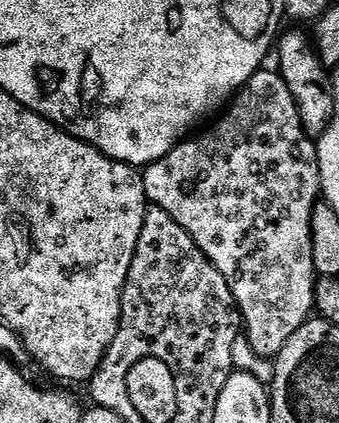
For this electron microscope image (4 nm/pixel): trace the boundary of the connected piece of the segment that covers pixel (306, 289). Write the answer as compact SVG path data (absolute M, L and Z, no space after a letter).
M262 68L251 76L249 83L242 86L232 101L228 103L229 114L222 113L216 119L218 122L206 134L201 134L198 138L189 136L178 142L170 154L144 167L143 177L146 199L163 212L170 214L191 235L195 244L207 256L207 260L221 273L223 280L227 280L227 288L231 288L231 296L237 302L237 313L243 323L244 337L248 338L251 348L255 348L255 352L259 352L259 356L273 360L283 348L283 344L287 344L287 340L291 340L294 332L302 324L310 321L315 310L313 297L317 287L317 278L313 268L311 212L316 208L322 192L316 141L306 134L303 124L299 120L299 108L295 104L295 96L291 96L291 88L287 88L283 76L276 69L269 69Z

